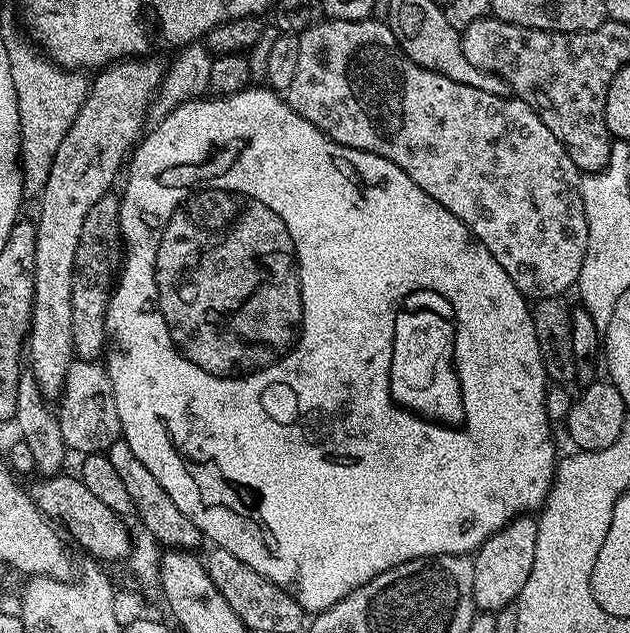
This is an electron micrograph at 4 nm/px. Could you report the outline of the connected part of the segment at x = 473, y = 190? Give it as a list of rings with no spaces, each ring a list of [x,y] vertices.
[[[326,17],[321,23],[312,25],[307,31],[301,32],[298,35],[300,69],[296,73],[296,81],[292,81],[288,92],[290,107],[296,109],[296,113],[300,113],[300,117],[312,121],[312,125],[316,125],[316,129],[320,129],[340,145],[355,147],[361,151],[371,151],[392,161],[400,169],[404,169],[404,173],[408,173],[408,177],[412,177],[412,181],[416,181],[416,185],[420,185],[420,189],[424,189],[424,193],[428,193],[428,197],[440,201],[440,205],[444,205],[444,209],[448,209],[460,221],[464,221],[464,225],[488,249],[488,253],[492,253],[492,257],[496,257],[496,261],[500,261],[504,273],[508,273],[508,277],[512,277],[512,285],[516,285],[516,289],[520,289],[520,293],[525,295],[527,300],[557,299],[565,296],[565,291],[569,287],[571,290],[577,284],[580,265],[584,265],[584,253],[588,249],[588,221],[584,213],[582,194],[578,188],[580,172],[572,161],[572,157],[568,157],[564,145],[554,136],[552,129],[548,129],[548,125],[544,125],[544,121],[540,121],[537,113],[523,99],[484,93],[484,89],[476,89],[472,85],[452,81],[452,77],[444,77],[440,73],[429,71],[413,63],[403,53],[401,45],[392,33],[389,22],[382,20],[381,23],[378,19],[381,18],[340,21]]]

